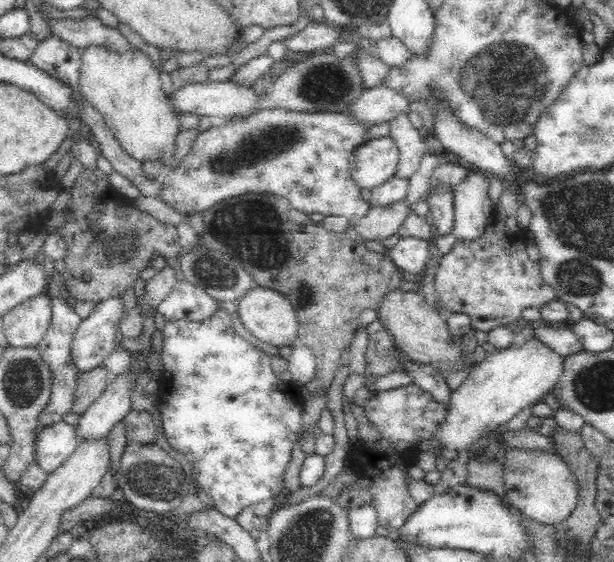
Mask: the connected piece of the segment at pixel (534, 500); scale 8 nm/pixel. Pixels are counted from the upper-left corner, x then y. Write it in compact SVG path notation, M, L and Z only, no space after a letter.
M513 450L504 454L503 463L503 485L507 491L507 500L523 516L556 526L573 512L579 489L571 469L559 454Z

